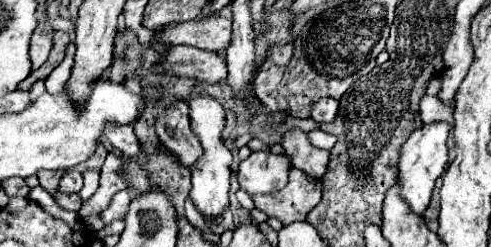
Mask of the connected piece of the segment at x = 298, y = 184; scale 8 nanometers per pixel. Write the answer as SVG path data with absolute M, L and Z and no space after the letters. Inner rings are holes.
M291 168L289 184L281 194L257 196L253 198L255 208L263 210L267 216L275 216L283 222L283 226L295 221L306 221L307 215L323 196L323 180L305 174L299 168Z

